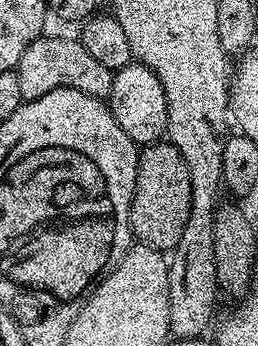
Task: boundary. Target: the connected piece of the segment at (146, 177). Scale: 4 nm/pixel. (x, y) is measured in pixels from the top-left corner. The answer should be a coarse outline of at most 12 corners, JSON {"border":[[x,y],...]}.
{"border":[[169,141],[139,152],[131,234],[170,252],[191,208],[189,165]]}

